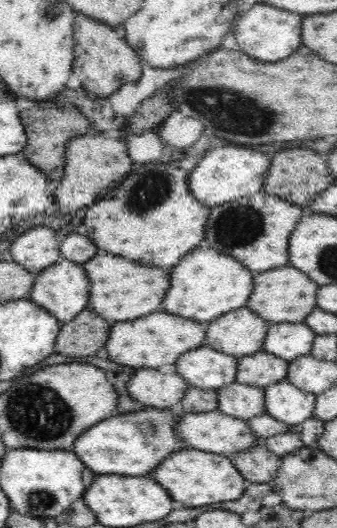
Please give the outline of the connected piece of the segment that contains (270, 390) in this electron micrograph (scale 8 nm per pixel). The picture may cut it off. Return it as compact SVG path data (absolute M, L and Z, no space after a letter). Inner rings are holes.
M287 379L268 384L264 393L265 411L274 419L293 426L312 418L316 394L298 389Z

